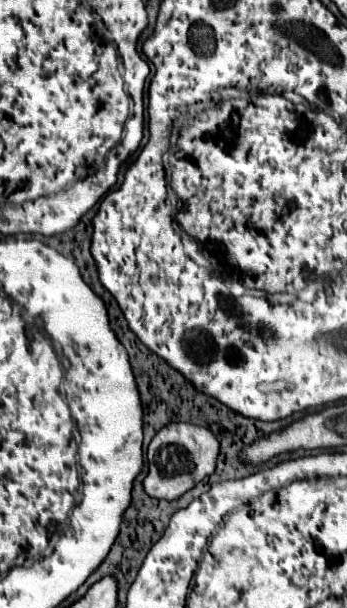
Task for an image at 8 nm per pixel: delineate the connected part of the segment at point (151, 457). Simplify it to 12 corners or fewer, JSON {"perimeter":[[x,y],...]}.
{"perimeter":[[171,423],[147,447],[143,489],[173,501],[215,471],[207,427]]}

